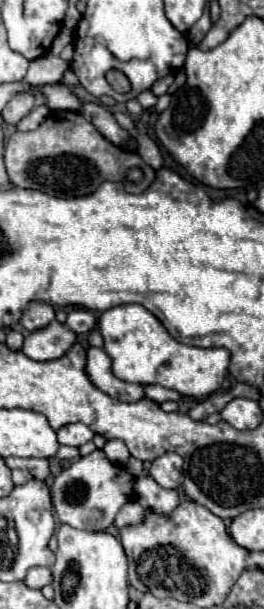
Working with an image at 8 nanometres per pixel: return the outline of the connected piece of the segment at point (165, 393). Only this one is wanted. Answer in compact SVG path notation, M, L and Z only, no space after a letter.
M148 385L144 389L146 389L146 397L154 399L156 403L162 403L162 401L168 401L168 399L180 401L180 397L182 397L178 391L170 391L170 389L162 387L162 385Z

